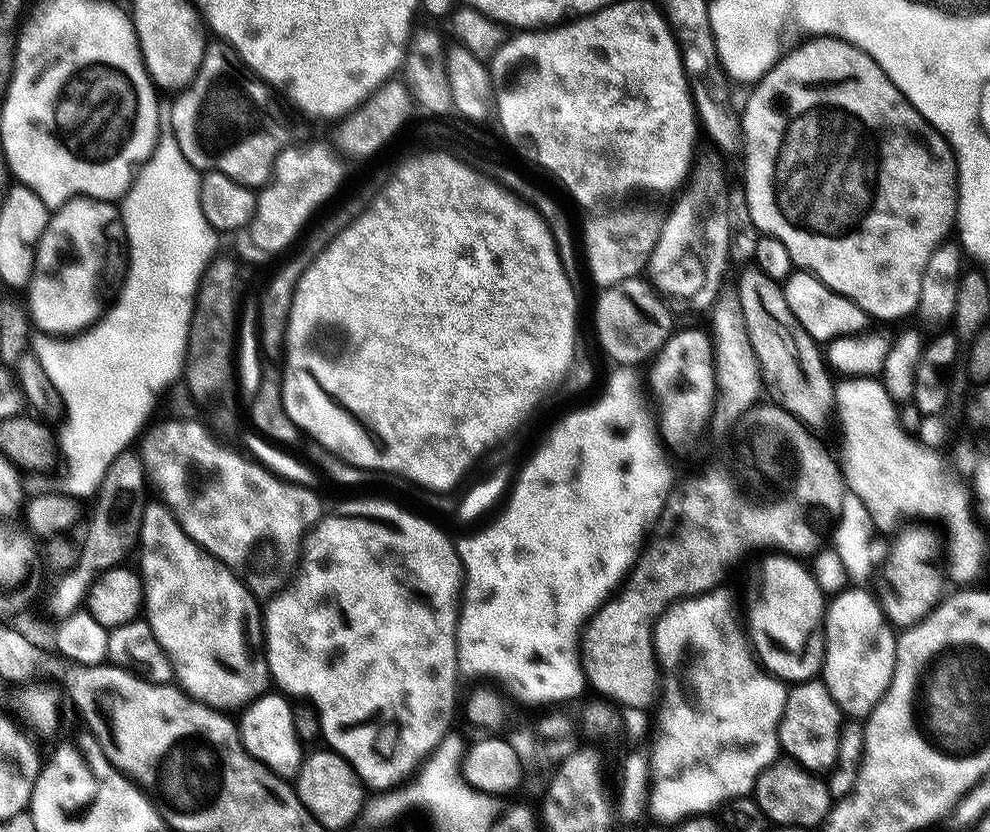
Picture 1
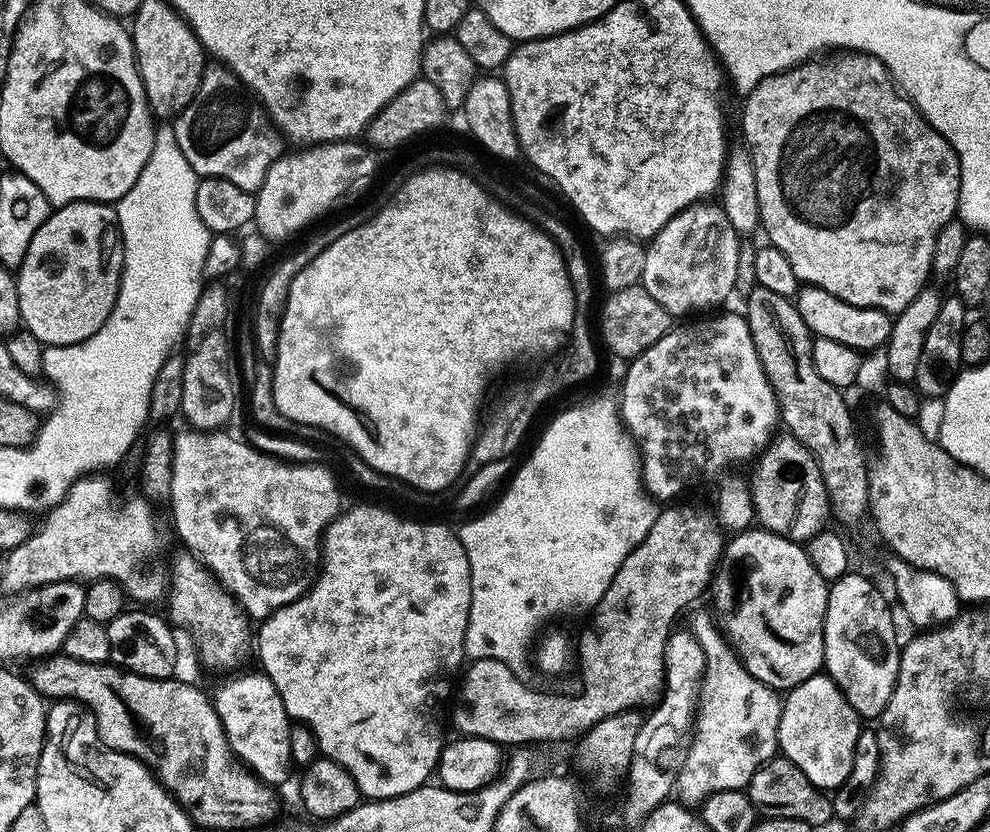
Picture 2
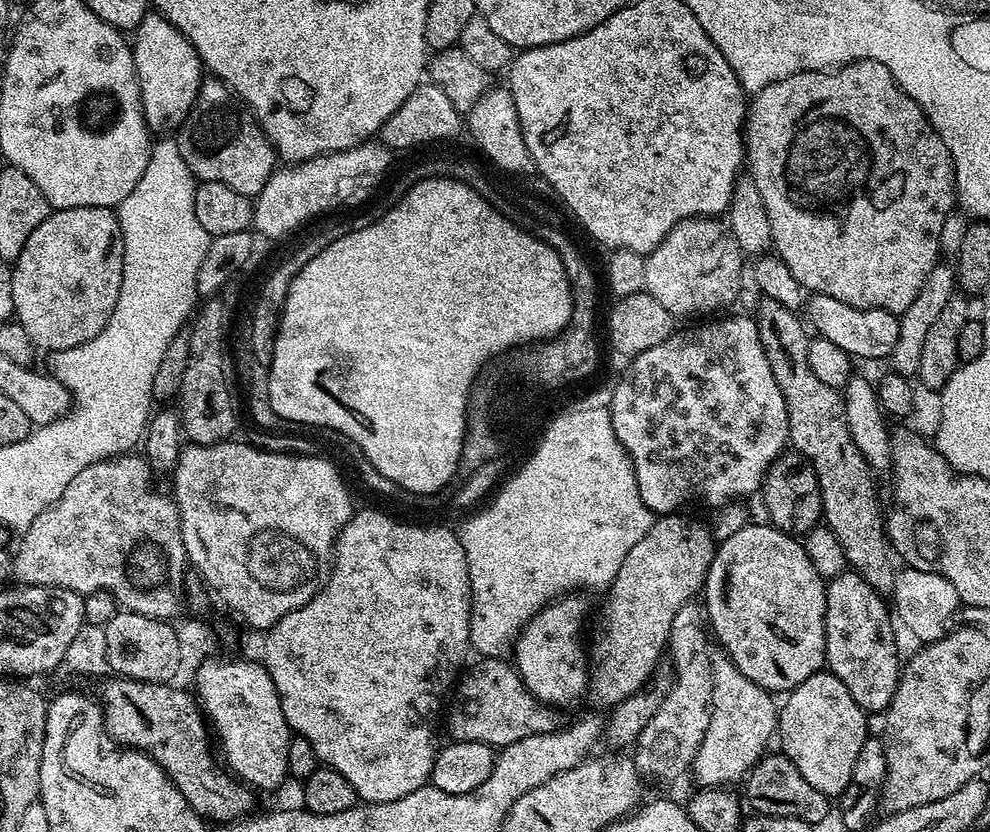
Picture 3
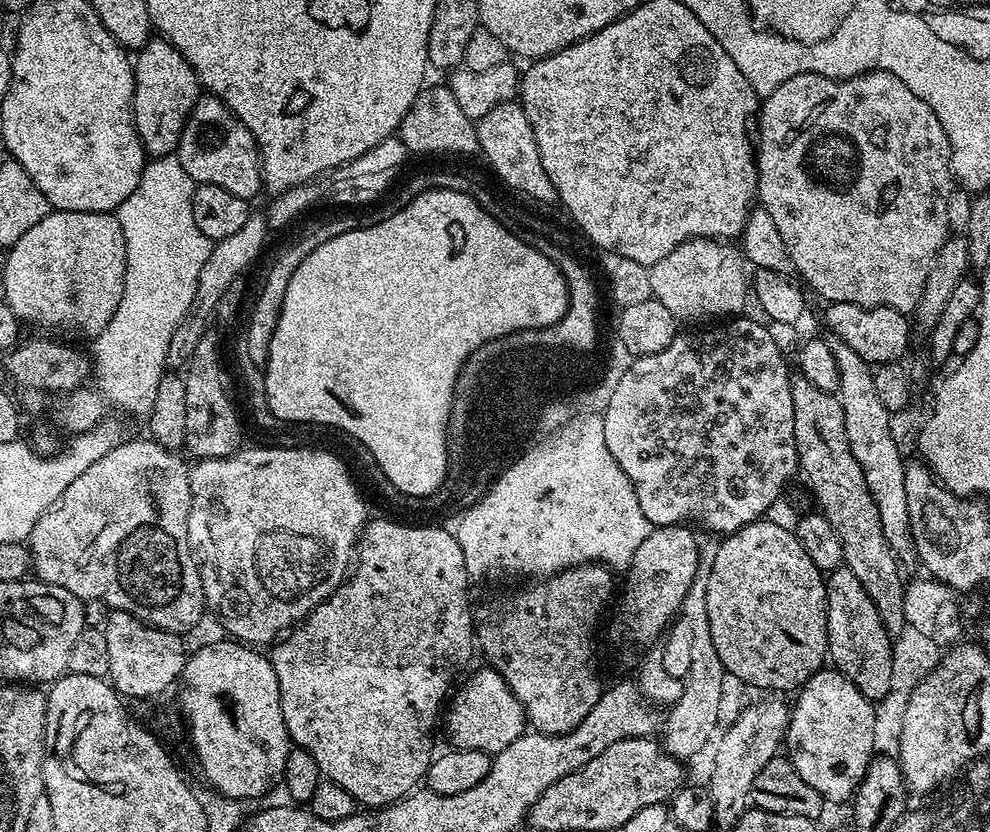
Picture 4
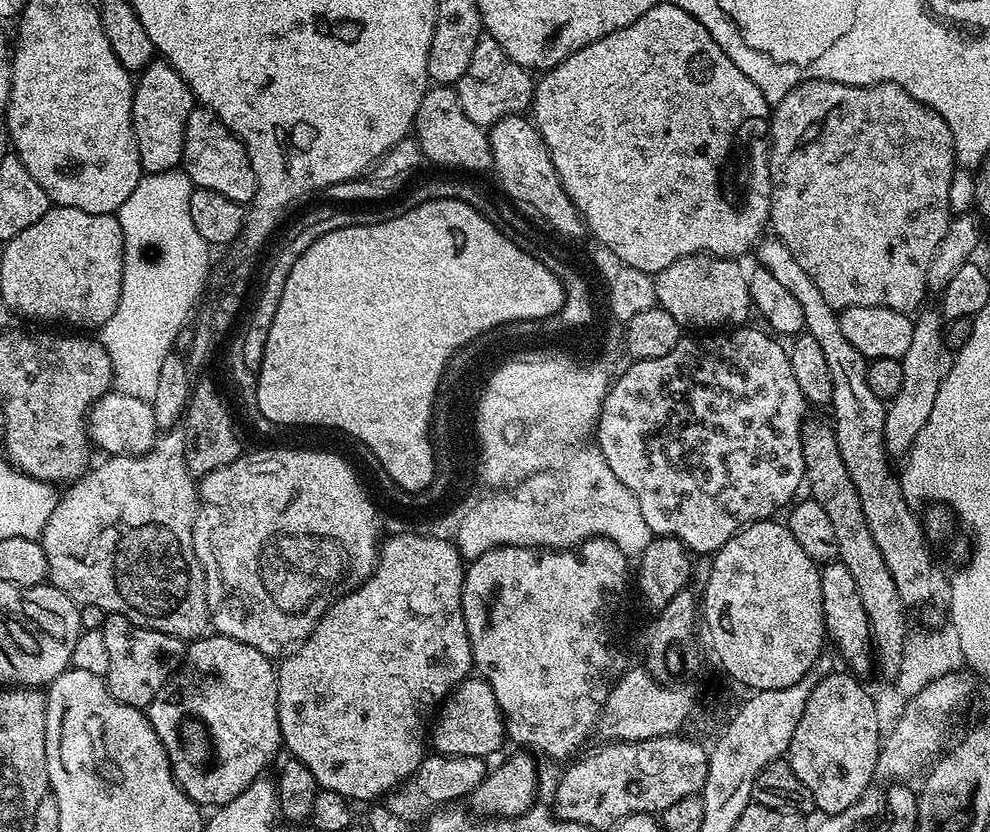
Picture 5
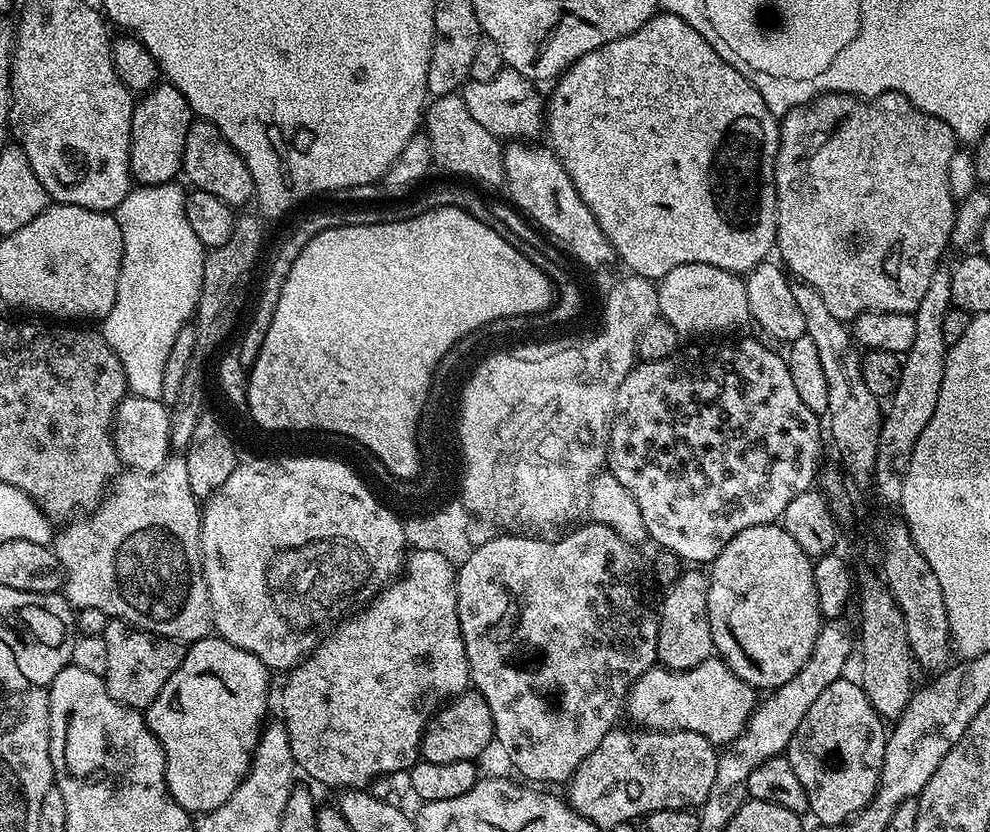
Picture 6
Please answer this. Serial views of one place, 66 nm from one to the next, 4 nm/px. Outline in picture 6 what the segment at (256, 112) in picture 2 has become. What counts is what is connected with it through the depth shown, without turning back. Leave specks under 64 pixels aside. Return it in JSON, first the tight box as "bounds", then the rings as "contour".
{"bounds":[183,119,256,206],"contour":[[[193,119],[190,130],[186,134],[186,150],[184,151],[183,175],[188,175],[191,187],[198,192],[214,194],[214,198],[222,198],[222,202],[239,206],[253,199],[256,187],[252,181],[250,170],[246,170],[246,162],[226,142],[226,138],[213,124],[205,120]]]}

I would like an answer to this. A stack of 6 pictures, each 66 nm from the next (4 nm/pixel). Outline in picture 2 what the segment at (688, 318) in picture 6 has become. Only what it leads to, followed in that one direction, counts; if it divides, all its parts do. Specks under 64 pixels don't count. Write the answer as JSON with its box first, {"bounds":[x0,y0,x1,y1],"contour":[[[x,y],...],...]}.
{"bounds":[640,203,742,318],"contour":[[[719,203],[691,204],[652,237],[644,253],[640,284],[673,318],[712,308],[733,295],[737,267],[742,263],[740,241]]]}

